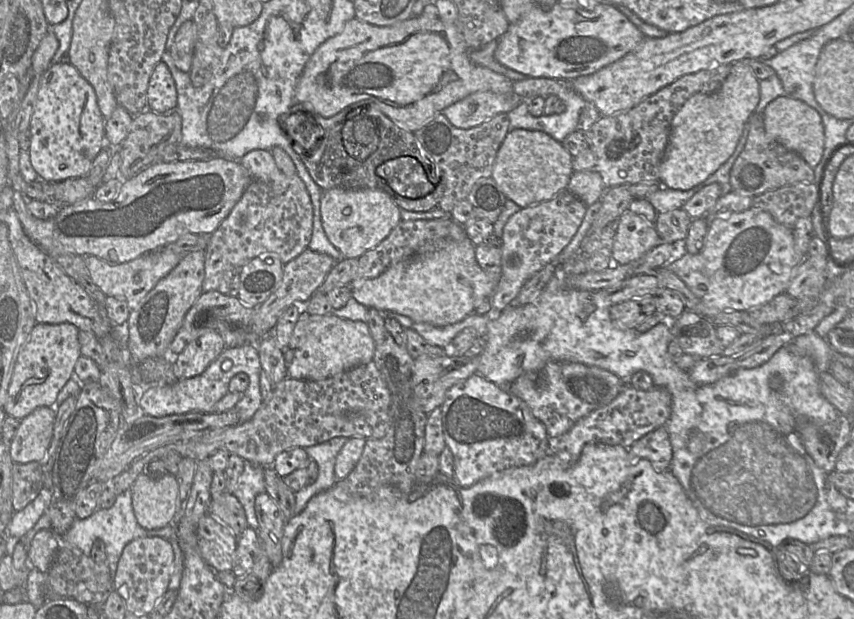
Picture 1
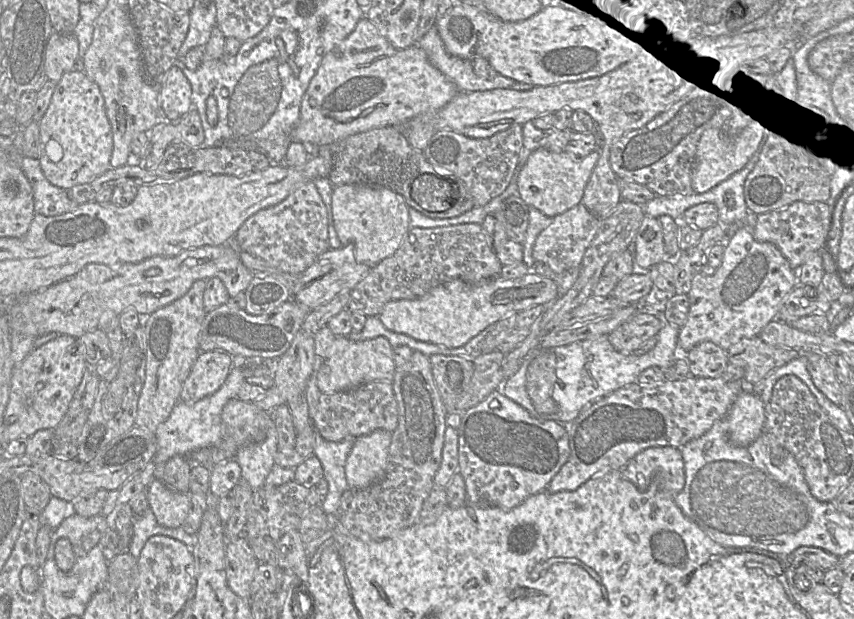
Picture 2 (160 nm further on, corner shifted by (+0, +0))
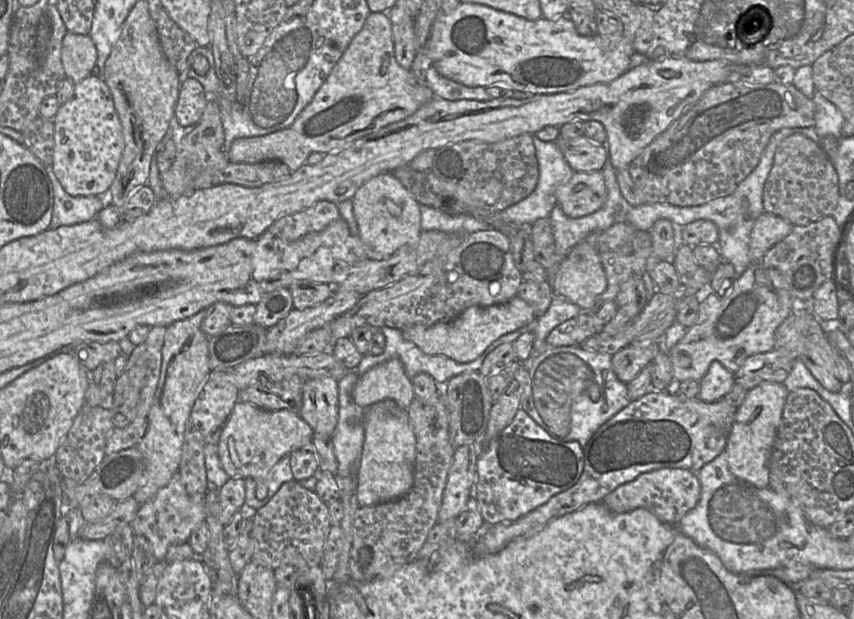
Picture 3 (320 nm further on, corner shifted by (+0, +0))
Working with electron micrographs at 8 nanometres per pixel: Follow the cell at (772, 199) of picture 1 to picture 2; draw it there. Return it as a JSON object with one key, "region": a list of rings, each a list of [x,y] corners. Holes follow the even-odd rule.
{"region":[[[795,201],[784,208],[755,216],[755,224],[751,230],[754,238],[774,244],[797,273],[810,253],[820,252],[826,247],[832,220],[827,202]]]}

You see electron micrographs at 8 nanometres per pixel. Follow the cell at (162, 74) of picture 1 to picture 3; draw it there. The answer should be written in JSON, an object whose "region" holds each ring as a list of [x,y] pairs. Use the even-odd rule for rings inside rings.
{"region":[[[187,78],[179,88],[174,116],[183,127],[195,126],[201,119],[207,105],[203,86],[193,78]]]}

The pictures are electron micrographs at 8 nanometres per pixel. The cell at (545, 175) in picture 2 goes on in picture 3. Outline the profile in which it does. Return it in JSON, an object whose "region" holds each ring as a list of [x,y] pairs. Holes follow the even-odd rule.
{"region":[[[574,172],[571,179],[556,190],[556,199],[564,214],[571,218],[596,212],[607,200],[602,172]]]}

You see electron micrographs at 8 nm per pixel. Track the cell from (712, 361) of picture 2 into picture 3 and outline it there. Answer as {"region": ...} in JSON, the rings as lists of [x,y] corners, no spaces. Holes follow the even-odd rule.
{"region":[[[715,360],[706,375],[699,381],[698,397],[704,402],[716,402],[723,399],[735,383],[734,373]]]}

